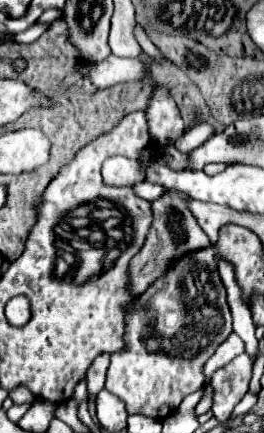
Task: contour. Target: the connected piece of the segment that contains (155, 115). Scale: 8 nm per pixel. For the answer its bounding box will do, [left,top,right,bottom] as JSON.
[146,84,184,143]

